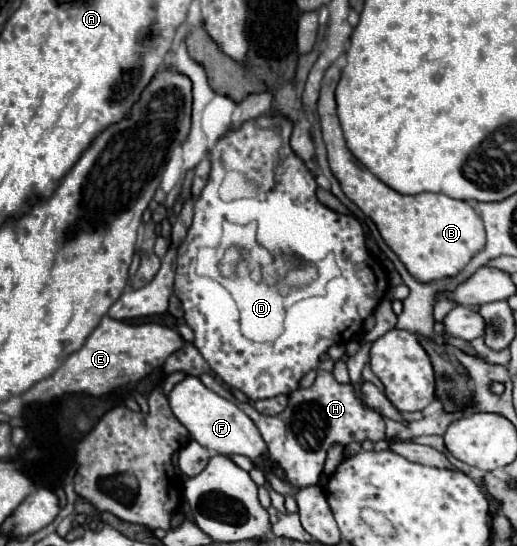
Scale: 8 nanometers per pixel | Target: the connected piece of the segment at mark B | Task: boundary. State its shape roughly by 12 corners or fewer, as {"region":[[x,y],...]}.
{"region":[[331,65],[317,103],[329,167],[419,281],[483,249],[471,203],[401,195],[345,145]]}

